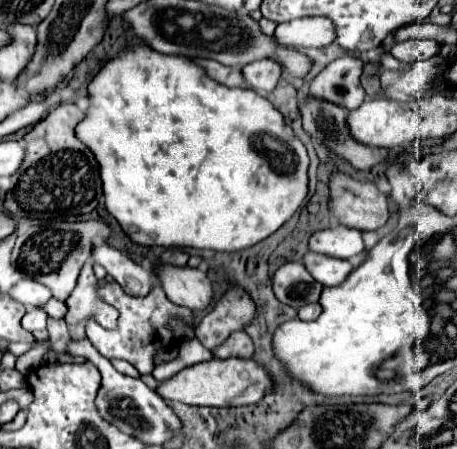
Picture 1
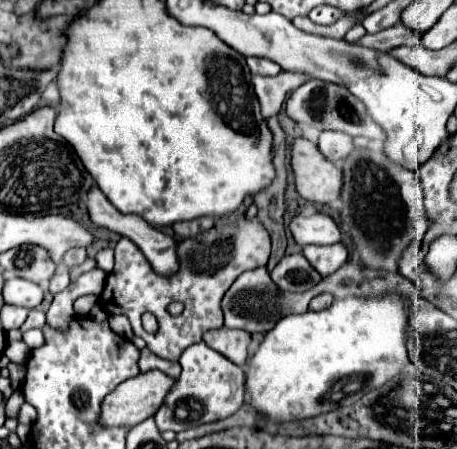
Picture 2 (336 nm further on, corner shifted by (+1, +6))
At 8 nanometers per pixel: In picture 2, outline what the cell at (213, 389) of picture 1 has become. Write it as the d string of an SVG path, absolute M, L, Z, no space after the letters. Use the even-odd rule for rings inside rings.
M147 371L147 373L139 373L137 377L131 377L127 381L123 381L113 393L109 393L103 401L101 407L101 423L103 425L111 425L111 427L133 427L141 421L145 421L147 417L153 417L155 411L163 405L165 397L171 393L171 389L175 387L177 379L171 375L165 375L163 371Z

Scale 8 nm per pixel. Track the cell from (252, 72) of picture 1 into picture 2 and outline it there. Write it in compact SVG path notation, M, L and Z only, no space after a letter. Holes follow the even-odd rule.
M247 57L247 65L251 73L259 73L259 75L279 75L281 73L277 63L269 59L261 59L261 57Z

